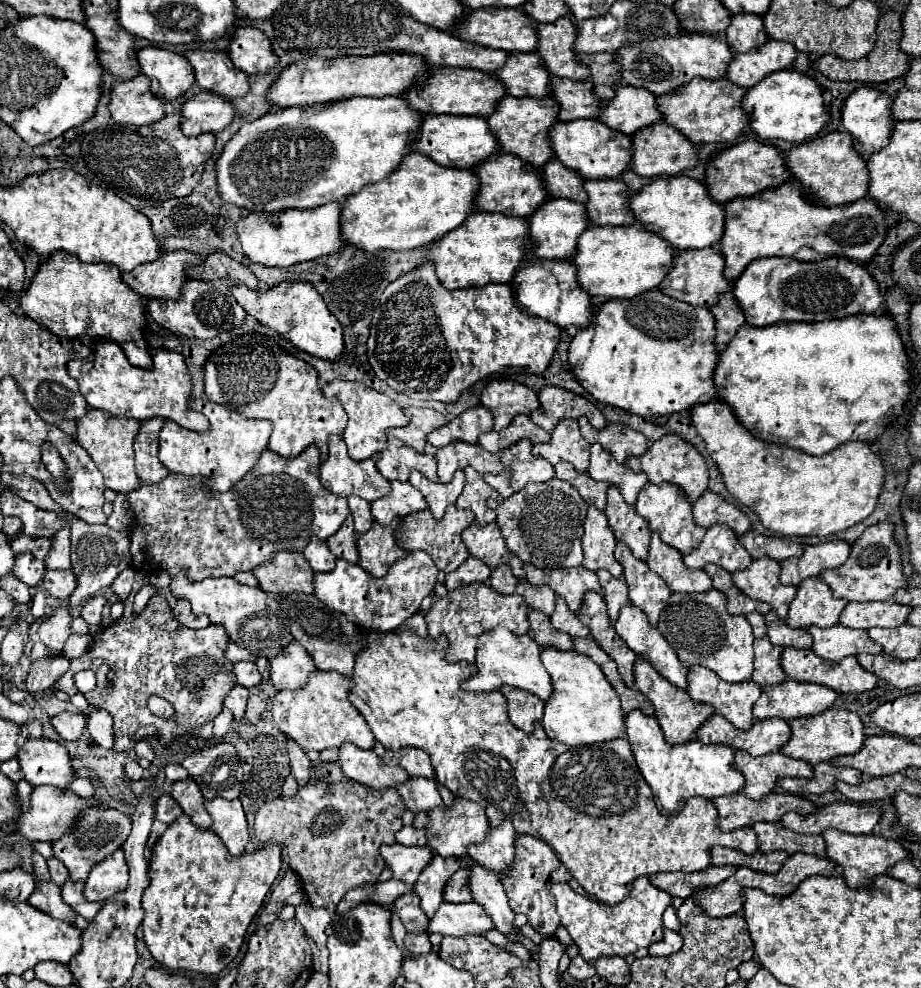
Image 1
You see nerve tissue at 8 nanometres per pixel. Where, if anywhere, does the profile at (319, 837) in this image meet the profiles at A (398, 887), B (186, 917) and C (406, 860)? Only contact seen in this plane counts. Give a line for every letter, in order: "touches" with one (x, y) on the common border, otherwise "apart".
A: touches (351, 889)
B: touches (273, 843)
C: touches (382, 855)

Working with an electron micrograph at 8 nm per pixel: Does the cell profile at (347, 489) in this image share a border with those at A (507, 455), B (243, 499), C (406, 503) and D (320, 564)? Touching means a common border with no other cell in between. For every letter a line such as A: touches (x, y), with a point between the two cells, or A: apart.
A: apart
B: touches (326, 487)
C: touches (384, 496)
D: apart

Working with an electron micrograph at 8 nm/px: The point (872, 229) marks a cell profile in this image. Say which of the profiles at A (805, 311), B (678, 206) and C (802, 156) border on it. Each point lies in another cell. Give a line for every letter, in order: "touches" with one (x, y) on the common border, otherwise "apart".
A: touches (779, 256)
B: touches (723, 225)
C: touches (820, 202)

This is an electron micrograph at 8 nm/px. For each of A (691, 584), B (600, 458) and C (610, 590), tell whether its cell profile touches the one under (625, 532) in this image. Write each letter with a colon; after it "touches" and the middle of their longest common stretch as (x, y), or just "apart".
A: touches (649, 546)
B: touches (622, 495)
C: apart

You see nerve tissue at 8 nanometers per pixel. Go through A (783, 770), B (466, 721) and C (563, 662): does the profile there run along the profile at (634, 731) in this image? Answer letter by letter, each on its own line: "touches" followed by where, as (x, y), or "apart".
A: touches (740, 771)
B: touches (652, 790)
C: touches (625, 725)

